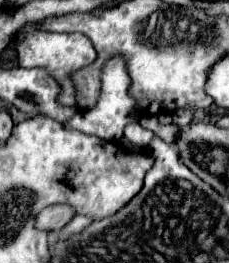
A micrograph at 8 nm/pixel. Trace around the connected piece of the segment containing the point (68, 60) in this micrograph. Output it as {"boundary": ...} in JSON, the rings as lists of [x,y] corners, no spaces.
{"boundary":[[[27,23],[18,33],[25,35],[21,47],[17,48],[17,57],[20,67],[45,67],[51,71],[51,75],[57,77],[61,83],[61,95],[59,101],[62,105],[79,107],[77,105],[77,87],[73,85],[71,73],[91,65],[97,59],[97,53],[91,45],[91,41],[85,35],[79,33],[45,33],[38,28],[39,23]]]}

